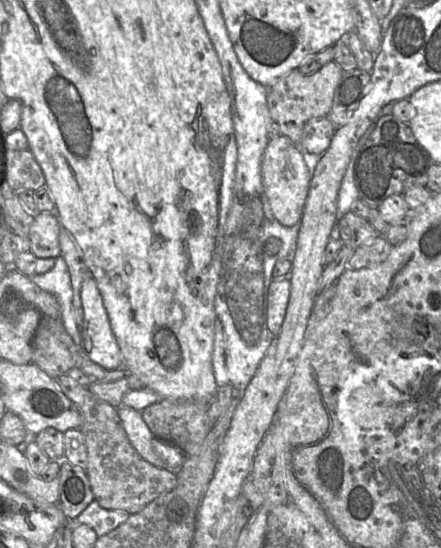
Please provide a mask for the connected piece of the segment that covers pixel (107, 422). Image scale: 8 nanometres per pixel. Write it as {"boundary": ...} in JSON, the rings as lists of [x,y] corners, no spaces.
{"boundary":[[[60,375],[54,379],[60,390],[81,412],[82,423],[79,429],[85,437],[88,453],[85,471],[94,500],[99,505],[106,509],[124,510],[133,514],[141,511],[161,494],[175,488],[176,473],[148,462],[132,446],[116,407],[98,399],[88,388],[79,385],[68,375]]]}

